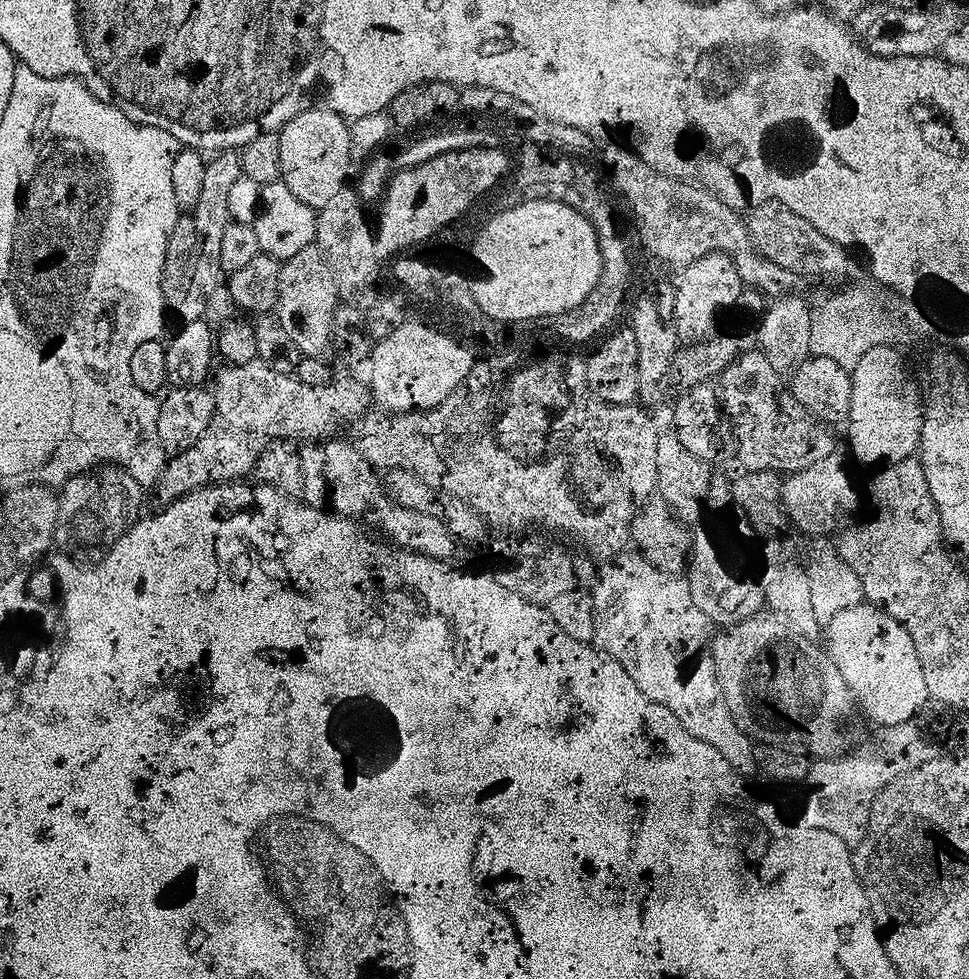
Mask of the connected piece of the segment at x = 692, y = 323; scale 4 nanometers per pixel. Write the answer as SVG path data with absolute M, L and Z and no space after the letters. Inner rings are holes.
M711 252L698 258L698 262L690 262L685 268L679 269L677 280L674 280L674 318L676 334L681 341L699 342L709 339L717 331L716 315L732 308L740 300L740 291L745 291L746 285L740 280L738 270L731 256L725 252Z

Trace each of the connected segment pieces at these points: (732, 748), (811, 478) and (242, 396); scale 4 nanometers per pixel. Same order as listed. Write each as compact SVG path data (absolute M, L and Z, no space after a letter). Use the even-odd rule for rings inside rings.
M625 550L599 567L600 577L590 588L594 598L596 647L622 662L622 670L638 682L638 690L646 698L658 702L658 706L666 706L694 738L710 742L737 772L753 771L756 768L753 741L734 722L734 714L730 714L730 706L726 706L726 698L722 696L712 657L705 654L714 625L694 606L687 579L650 566L635 550Z
M827 456L822 458L822 462L814 462L814 466L806 466L801 472L783 477L780 500L784 511L791 527L793 524L798 531L805 532L805 537L824 538L832 534L828 532L835 533L845 523L843 520L860 504L860 492L838 456Z
M254 359L241 364L224 364L221 372L215 373L216 413L210 418L210 426L190 450L171 457L165 463L162 474L156 479L154 491L161 505L173 504L178 498L190 494L207 484L240 482L244 476L255 469L258 454L266 450L266 446L275 440L295 440L297 442L315 442L326 440L337 435L343 424L351 425L360 419L370 408L370 388L360 380L333 379L327 386L306 386L306 382L296 379L295 375L284 375L272 368L262 359Z

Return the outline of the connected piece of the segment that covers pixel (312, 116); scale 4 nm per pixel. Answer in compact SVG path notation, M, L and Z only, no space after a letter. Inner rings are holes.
M309 106L301 110L279 131L282 142L280 179L306 206L328 208L330 198L348 183L348 167L354 164L350 150L350 124L345 117L329 108Z

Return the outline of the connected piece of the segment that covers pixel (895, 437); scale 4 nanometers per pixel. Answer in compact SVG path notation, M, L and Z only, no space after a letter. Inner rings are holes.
M883 344L866 350L850 369L850 414L846 421L848 444L864 464L887 466L915 457L920 447L924 401L922 388L912 381L904 360L895 347Z

